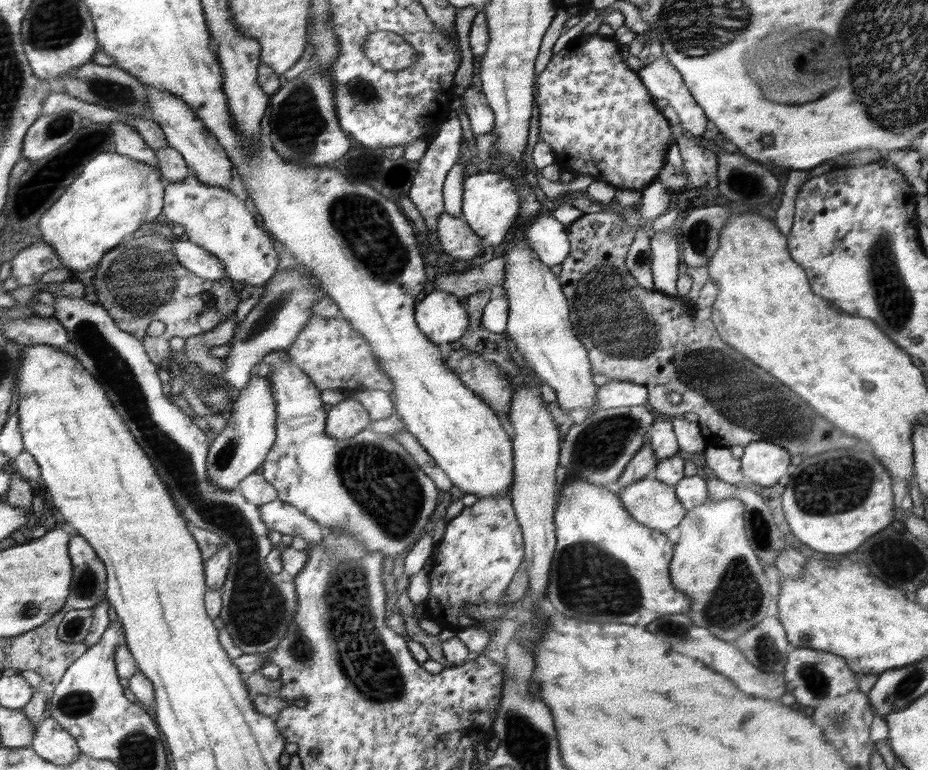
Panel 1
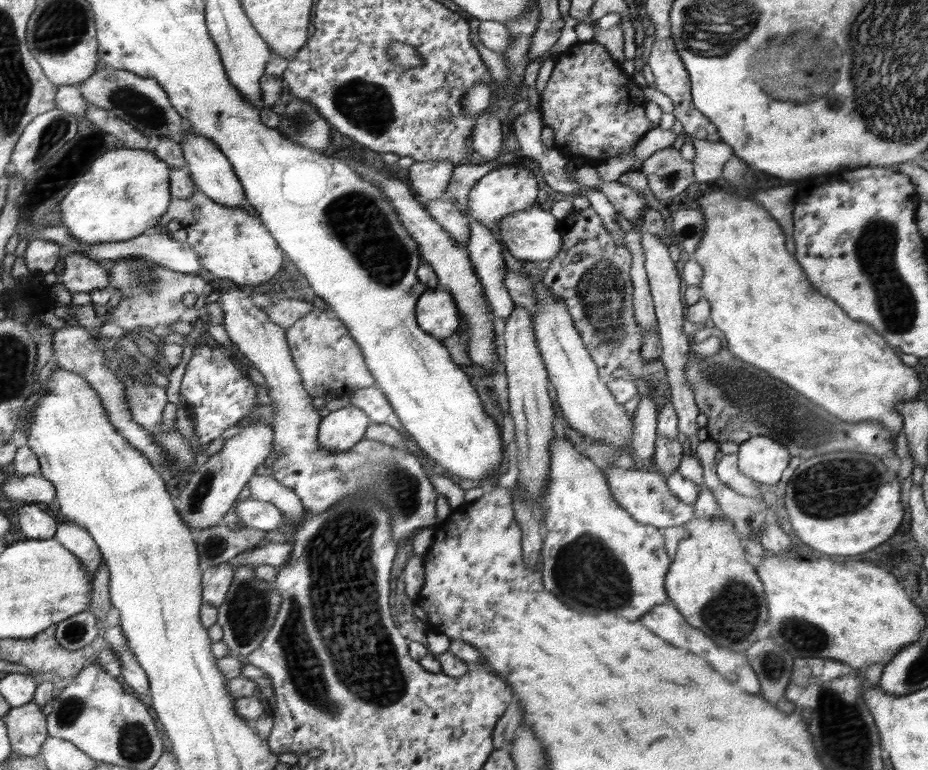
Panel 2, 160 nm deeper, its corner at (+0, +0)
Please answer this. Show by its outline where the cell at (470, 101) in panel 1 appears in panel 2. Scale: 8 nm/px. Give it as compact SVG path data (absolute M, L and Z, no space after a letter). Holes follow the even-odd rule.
M486 112L476 120L476 127L472 131L474 153L479 161L495 161L501 154L502 148L502 124L498 118Z

